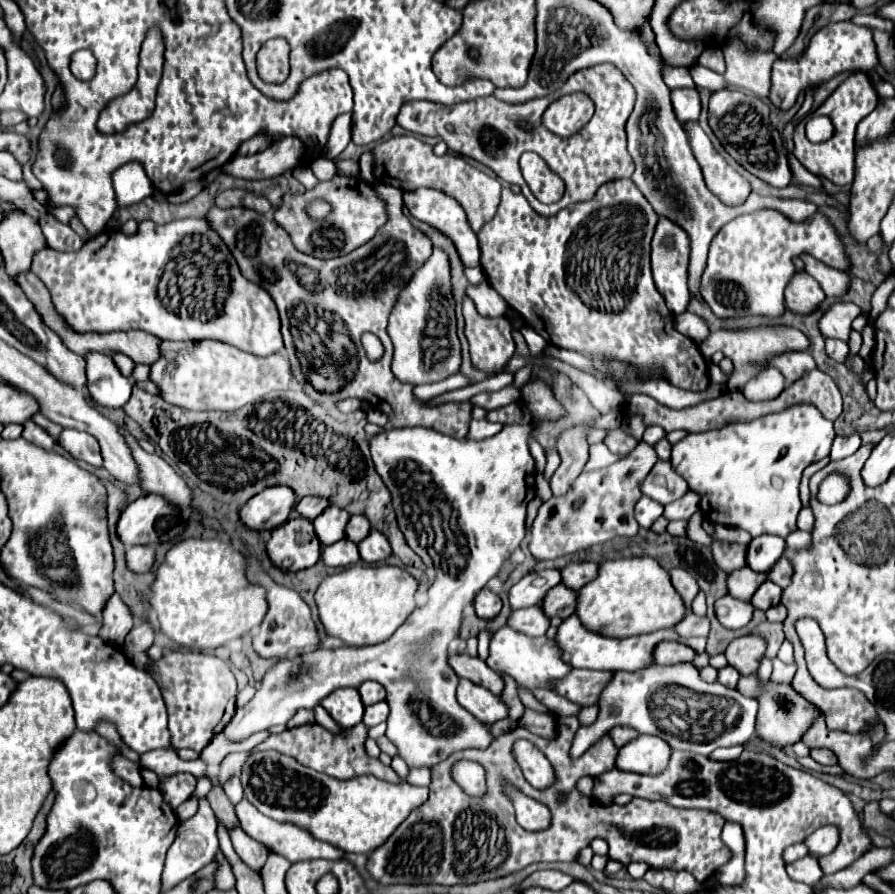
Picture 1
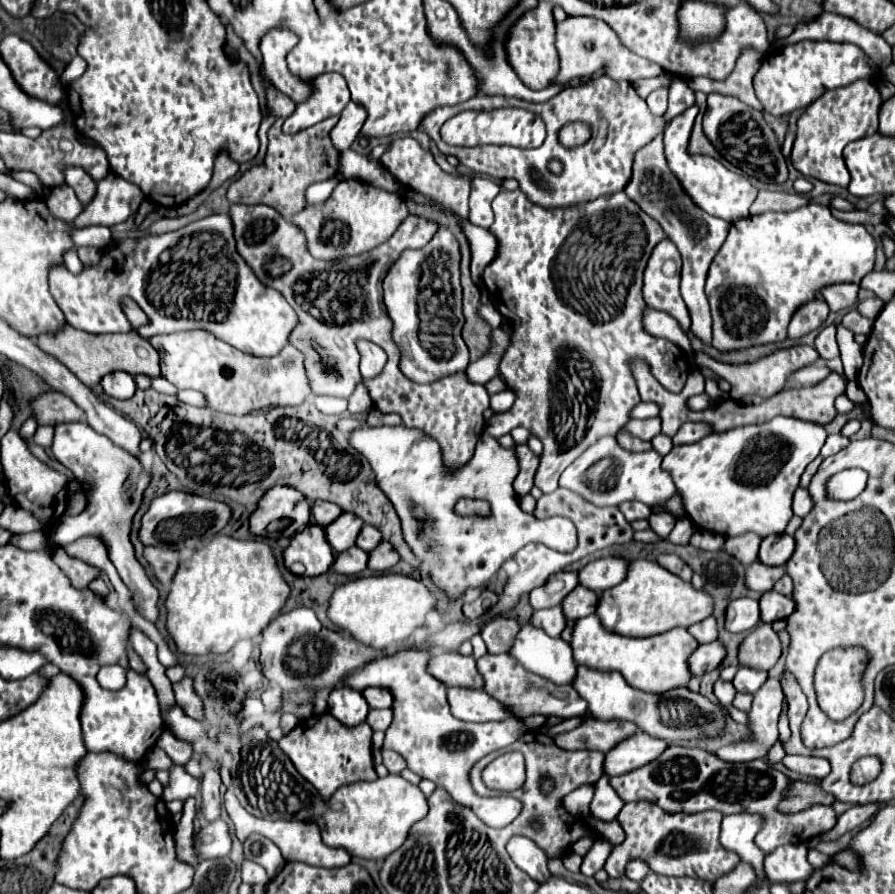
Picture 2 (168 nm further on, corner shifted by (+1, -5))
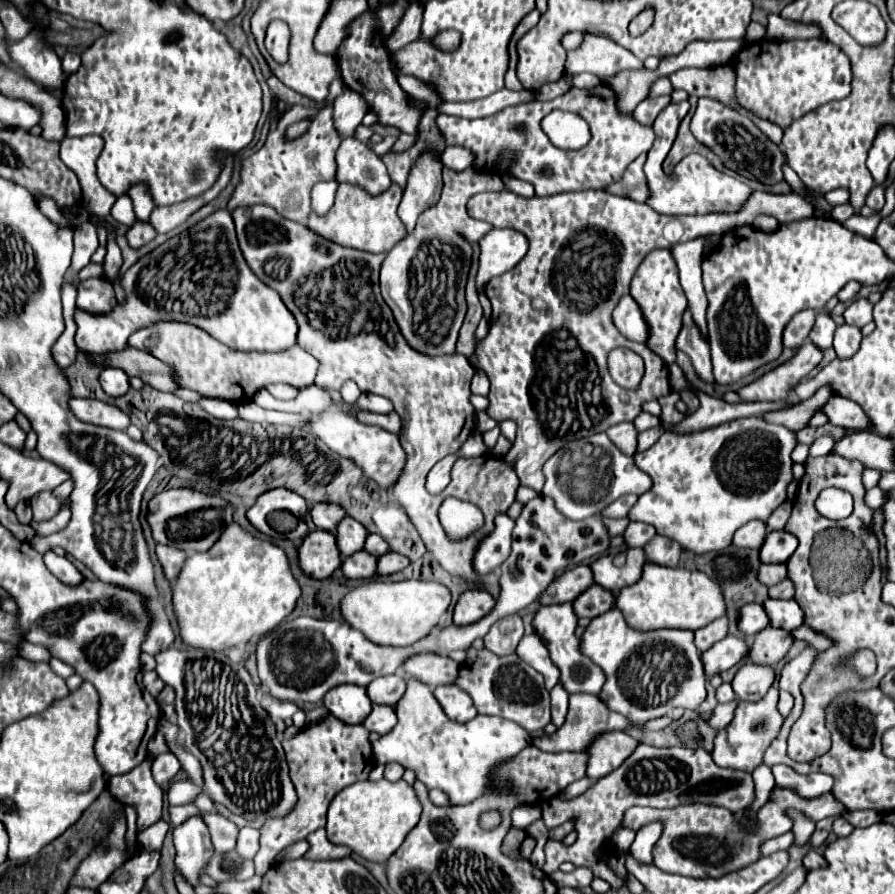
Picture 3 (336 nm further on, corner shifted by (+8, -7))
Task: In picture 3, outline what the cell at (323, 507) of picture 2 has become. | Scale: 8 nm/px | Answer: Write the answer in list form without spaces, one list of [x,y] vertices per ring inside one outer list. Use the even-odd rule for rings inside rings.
[[[316,503],[310,511],[312,515],[312,523],[318,529],[326,529],[326,531],[336,531],[338,523],[346,517],[346,511],[340,505],[332,505],[332,503]]]

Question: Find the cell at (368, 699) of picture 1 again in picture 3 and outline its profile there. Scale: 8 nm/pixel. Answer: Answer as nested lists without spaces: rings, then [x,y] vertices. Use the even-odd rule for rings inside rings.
[[[386,675],[372,681],[372,685],[368,685],[366,689],[372,703],[380,703],[380,705],[384,703],[384,705],[394,707],[406,691],[406,679],[400,675]]]

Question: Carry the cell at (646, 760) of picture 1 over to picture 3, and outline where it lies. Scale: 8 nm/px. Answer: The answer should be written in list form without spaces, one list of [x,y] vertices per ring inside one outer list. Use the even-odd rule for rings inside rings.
[[[608,731],[596,735],[596,739],[586,749],[588,753],[588,765],[586,765],[586,777],[600,779],[608,775],[612,769],[620,767],[628,753],[638,745],[636,739],[622,731]]]

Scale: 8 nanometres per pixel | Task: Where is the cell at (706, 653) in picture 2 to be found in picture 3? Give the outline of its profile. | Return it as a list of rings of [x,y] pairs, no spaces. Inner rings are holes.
[[[728,635],[724,641],[718,641],[712,649],[708,649],[708,653],[702,653],[706,675],[712,677],[716,673],[728,671],[748,655],[748,649],[748,643],[740,637]]]

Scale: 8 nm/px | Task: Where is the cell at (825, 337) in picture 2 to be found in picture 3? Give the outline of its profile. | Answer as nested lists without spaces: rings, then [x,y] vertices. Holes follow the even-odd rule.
[[[822,311],[816,315],[816,325],[810,333],[810,339],[820,347],[820,349],[828,349],[832,347],[832,337],[836,331],[836,323],[832,321],[828,311]]]

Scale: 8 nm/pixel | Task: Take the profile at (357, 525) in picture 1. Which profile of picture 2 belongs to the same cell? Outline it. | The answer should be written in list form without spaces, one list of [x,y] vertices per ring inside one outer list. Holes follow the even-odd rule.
[[[363,525],[361,527],[361,531],[359,531],[359,535],[357,535],[357,545],[363,549],[363,551],[371,551],[371,549],[375,549],[377,547],[377,543],[381,541],[381,533],[375,529],[375,527],[371,527],[371,525]]]

